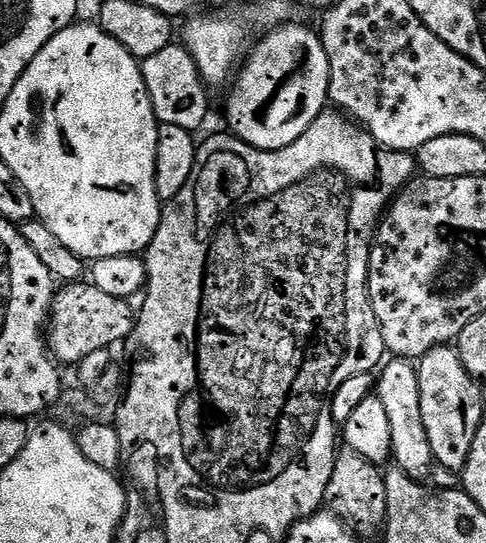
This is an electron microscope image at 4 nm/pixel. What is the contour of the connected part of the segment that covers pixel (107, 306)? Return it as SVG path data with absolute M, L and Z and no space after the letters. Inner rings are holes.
M73 282L56 293L47 334L50 353L62 365L77 366L95 351L112 349L113 344L128 341L135 325L135 312L130 301L111 298L91 282Z

